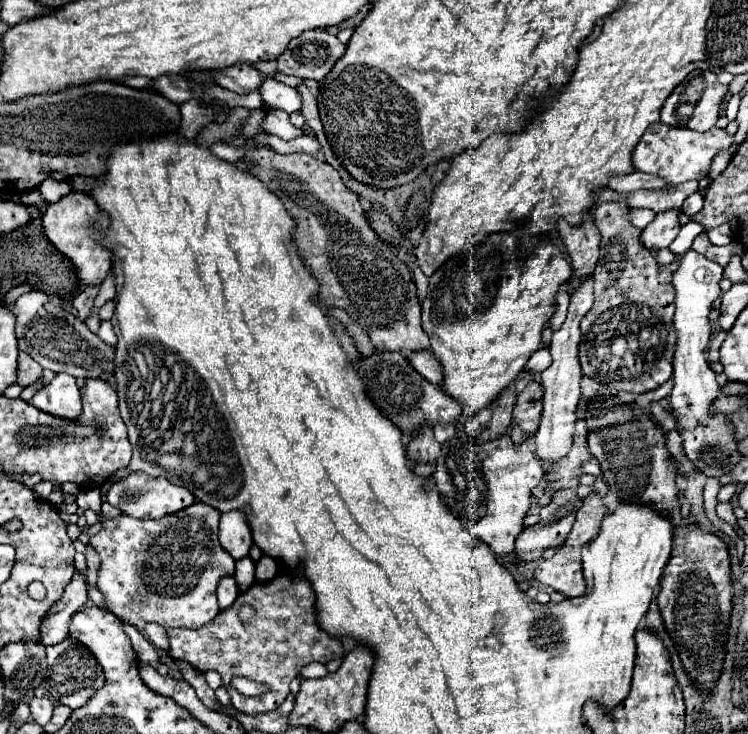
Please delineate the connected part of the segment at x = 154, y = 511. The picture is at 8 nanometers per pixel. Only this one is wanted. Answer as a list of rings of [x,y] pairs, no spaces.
[[[132,473],[130,477],[114,483],[108,491],[108,503],[118,507],[124,515],[138,517],[138,519],[160,519],[168,513],[176,513],[196,501],[196,497],[186,489],[172,485],[166,477],[150,477],[146,473]]]

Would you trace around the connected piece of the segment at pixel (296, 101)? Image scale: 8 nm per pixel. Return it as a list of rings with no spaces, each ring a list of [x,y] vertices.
[[[270,75],[264,79],[260,93],[262,93],[262,99],[266,99],[266,107],[270,109],[282,109],[286,113],[294,113],[302,107],[300,93],[294,87],[280,83]]]

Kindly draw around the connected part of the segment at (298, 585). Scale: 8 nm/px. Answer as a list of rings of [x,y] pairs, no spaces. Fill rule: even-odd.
[[[298,565],[292,573],[284,571],[276,575],[272,581],[254,581],[248,591],[240,593],[236,601],[218,613],[210,625],[202,629],[168,629],[166,631],[170,647],[168,655],[172,659],[180,659],[190,663],[198,671],[218,671],[222,675],[222,685],[228,689],[232,697],[232,705],[240,713],[258,715],[274,711],[282,705],[282,701],[290,695],[290,681],[300,673],[300,669],[312,661],[328,663],[332,659],[342,657],[342,641],[338,637],[330,637],[318,623],[316,613],[316,593],[312,583],[306,579],[302,565]],[[240,605],[252,605],[256,609],[256,617],[248,623],[238,619]],[[244,675],[268,687],[264,695],[244,697],[232,687],[232,677]]]

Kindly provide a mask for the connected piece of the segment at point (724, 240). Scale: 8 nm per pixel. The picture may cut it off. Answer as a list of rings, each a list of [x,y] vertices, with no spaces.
[[[720,225],[720,227],[708,229],[706,233],[708,233],[712,245],[728,245],[732,241],[732,237],[730,237],[730,225]]]

